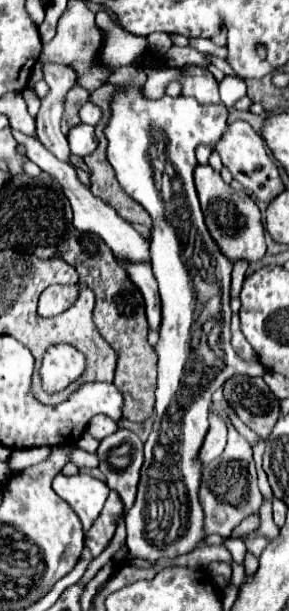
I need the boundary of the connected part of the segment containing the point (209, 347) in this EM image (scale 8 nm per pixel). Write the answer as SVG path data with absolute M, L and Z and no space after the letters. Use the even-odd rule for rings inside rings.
M125 86L111 102L111 122L105 128L105 136L109 140L107 160L111 162L121 188L137 200L151 216L151 266L153 274L159 282L161 294L161 326L159 326L159 342L155 344L155 352L159 356L159 376L157 376L157 402L155 402L155 418L153 432L145 442L145 462L141 468L139 492L133 508L125 516L127 524L127 548L135 558L143 558L155 562L157 558L175 558L179 554L191 552L203 540L203 510L197 500L201 466L195 462L195 454L207 434L209 422L209 406L211 394L223 386L223 382L235 374L263 376L267 370L259 362L243 362L237 358L231 348L231 308L229 308L229 282L233 264L219 254L215 242L207 234L207 226L203 222L203 212L199 208L197 190L191 178L191 164L181 164L181 140L183 148L191 148L191 160L195 160L195 148L199 144L207 144L215 148L227 130L227 108L219 106L203 106L195 102L195 98L169 98L163 96L159 100L145 100L141 96L141 88Z

